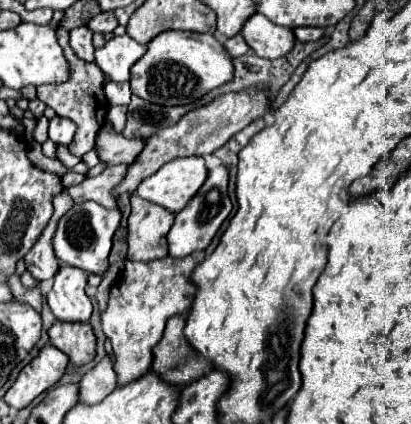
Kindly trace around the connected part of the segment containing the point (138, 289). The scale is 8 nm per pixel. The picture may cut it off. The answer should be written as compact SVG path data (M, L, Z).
M195 252L185 258L161 258L155 262L127 262L123 276L113 284L109 294L107 310L101 314L103 332L111 340L115 354L115 374L119 376L119 386L139 380L149 372L151 348L161 340L165 322L175 314L185 314L191 308L195 286L189 282L191 270L201 264L203 252Z

